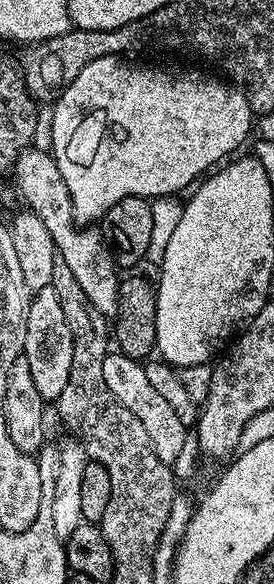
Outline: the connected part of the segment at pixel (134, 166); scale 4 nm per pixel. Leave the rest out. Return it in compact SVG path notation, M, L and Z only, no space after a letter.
M119 55L88 63L61 90L52 107L50 153L68 186L68 195L72 195L74 219L79 223L101 222L120 199L165 197L173 185L189 190L203 174L237 154L250 133L250 104L242 90L229 80L217 81L194 73L161 73L130 61L133 60Z

